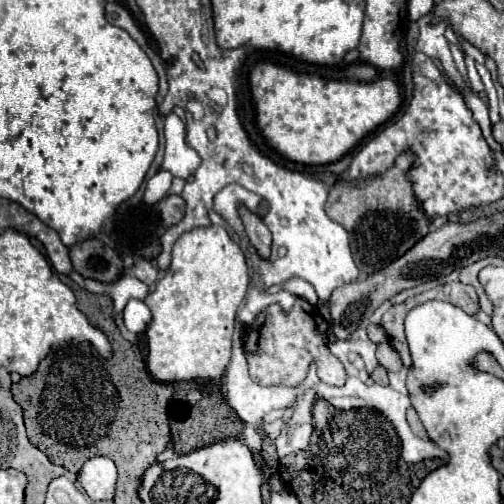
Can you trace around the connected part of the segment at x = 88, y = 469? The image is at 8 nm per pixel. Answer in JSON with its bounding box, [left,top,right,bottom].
[78,457,118,501]

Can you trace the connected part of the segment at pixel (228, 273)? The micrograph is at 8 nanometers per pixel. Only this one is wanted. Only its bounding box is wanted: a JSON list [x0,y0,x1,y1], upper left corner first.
[144,225,248,381]

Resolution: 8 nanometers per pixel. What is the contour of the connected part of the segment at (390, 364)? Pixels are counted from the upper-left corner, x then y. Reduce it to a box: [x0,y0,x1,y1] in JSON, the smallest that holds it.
[376,343,402,371]

